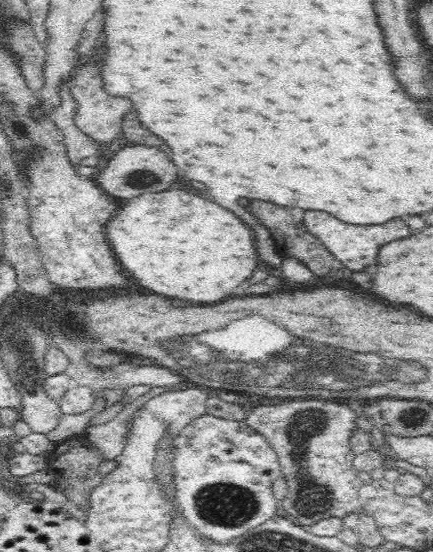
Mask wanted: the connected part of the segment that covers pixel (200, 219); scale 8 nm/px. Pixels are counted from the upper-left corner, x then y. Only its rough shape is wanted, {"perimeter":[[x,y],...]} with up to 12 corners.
{"perimeter":[[184,189],[106,227],[144,287],[224,299],[258,265],[252,231]]}

